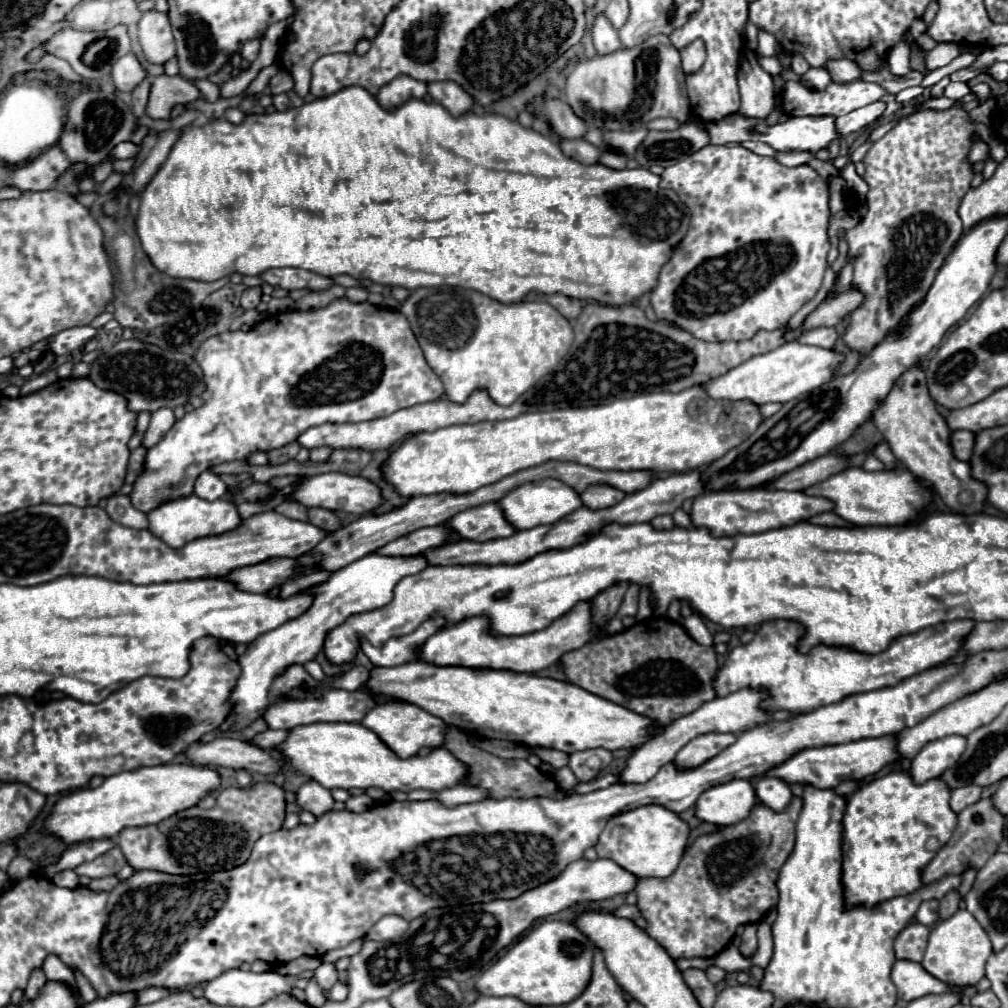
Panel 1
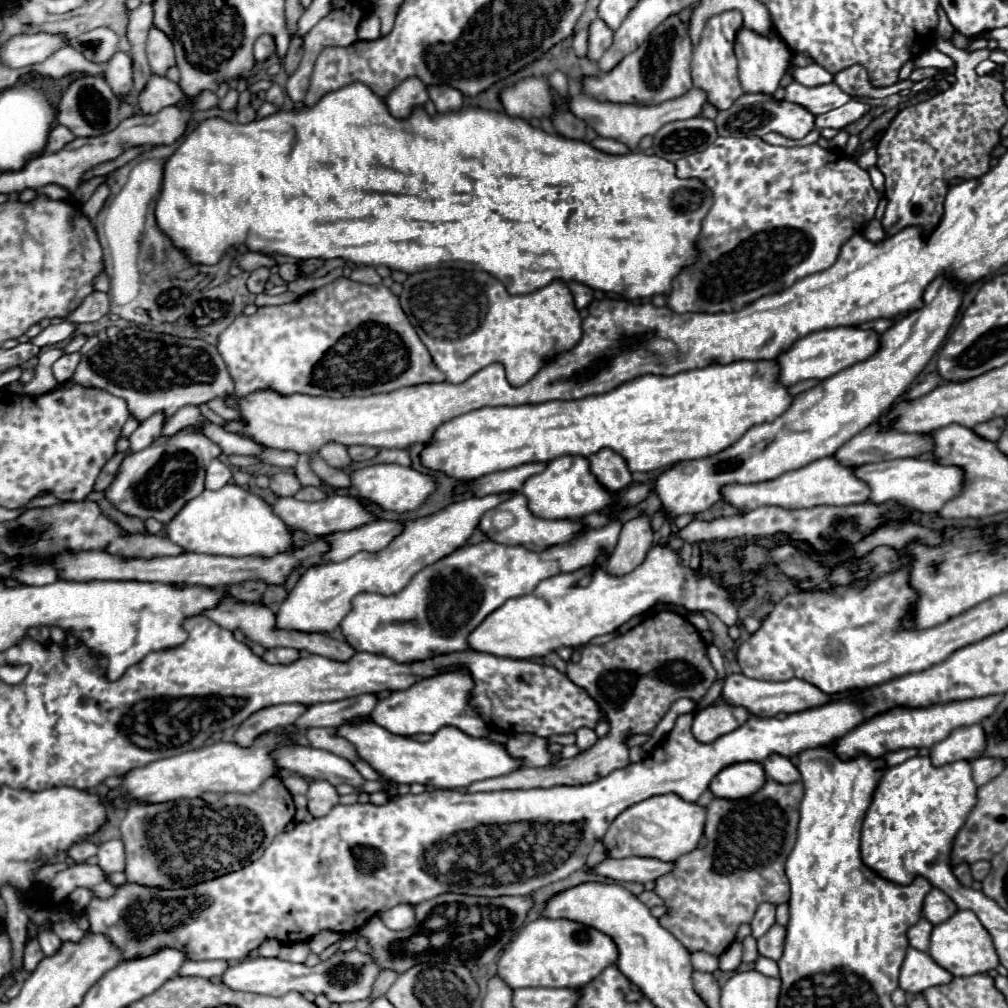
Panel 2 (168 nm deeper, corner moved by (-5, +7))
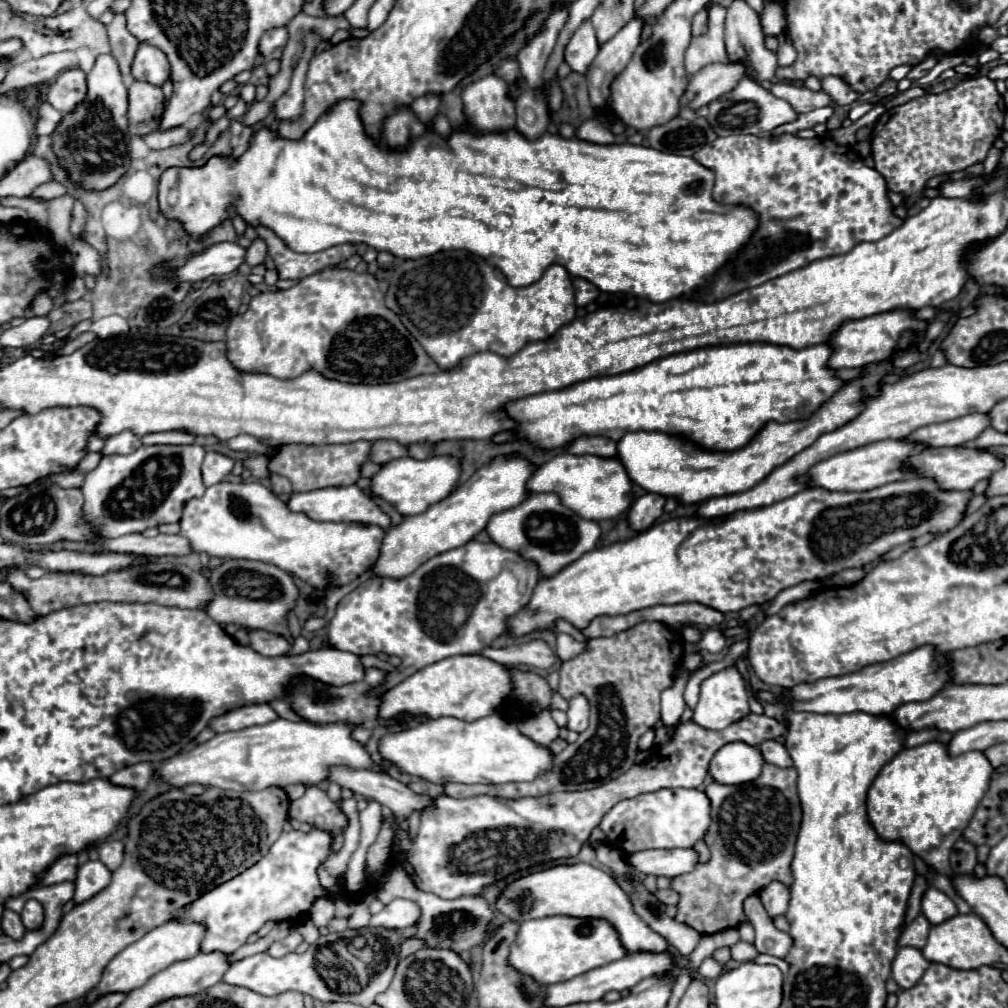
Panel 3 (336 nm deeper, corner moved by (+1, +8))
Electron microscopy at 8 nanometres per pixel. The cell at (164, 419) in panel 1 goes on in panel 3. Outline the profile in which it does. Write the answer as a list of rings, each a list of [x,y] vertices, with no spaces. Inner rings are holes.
[[[124,431],[124,433],[118,433],[110,439],[106,439],[104,447],[102,447],[102,455],[126,455],[126,453],[132,453],[140,447],[140,437],[136,437],[132,431]]]

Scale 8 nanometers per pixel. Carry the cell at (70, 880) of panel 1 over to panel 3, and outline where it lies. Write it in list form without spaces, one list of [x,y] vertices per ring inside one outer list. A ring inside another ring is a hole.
[[[86,861],[78,867],[74,903],[84,903],[110,883],[112,871],[102,861]]]

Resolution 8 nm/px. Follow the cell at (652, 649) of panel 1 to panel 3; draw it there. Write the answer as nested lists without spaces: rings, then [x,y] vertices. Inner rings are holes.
[[[642,621],[614,637],[590,639],[588,649],[564,661],[560,667],[560,695],[564,699],[582,693],[590,701],[590,725],[580,733],[578,741],[568,745],[554,759],[552,771],[540,775],[530,783],[504,785],[464,785],[446,783],[444,793],[454,799],[476,795],[518,799],[542,797],[558,791],[584,791],[600,787],[618,775],[624,775],[636,759],[638,739],[660,719],[660,693],[672,685],[674,669],[682,659],[682,639],[658,621]]]

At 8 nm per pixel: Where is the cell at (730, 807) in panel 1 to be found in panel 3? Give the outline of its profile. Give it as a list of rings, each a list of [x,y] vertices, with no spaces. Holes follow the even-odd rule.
[[[726,743],[716,751],[710,761],[710,775],[718,783],[726,785],[742,785],[754,781],[762,771],[764,759],[758,747],[750,747],[748,743]]]

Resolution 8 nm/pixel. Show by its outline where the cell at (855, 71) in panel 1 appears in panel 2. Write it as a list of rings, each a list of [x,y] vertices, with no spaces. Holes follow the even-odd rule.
[[[854,64],[850,68],[844,68],[836,74],[834,82],[844,90],[848,92],[850,96],[854,98],[886,98],[890,94],[898,94],[900,90],[904,88],[910,88],[912,82],[910,80],[900,80],[892,86],[886,86],[886,88],[876,88],[870,84],[870,78],[868,78],[868,72],[864,66],[860,64]]]

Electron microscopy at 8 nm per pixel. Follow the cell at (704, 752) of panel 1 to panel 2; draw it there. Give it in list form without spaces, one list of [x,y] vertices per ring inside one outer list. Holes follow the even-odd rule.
[[[720,700],[714,706],[698,712],[692,724],[692,736],[702,744],[712,744],[720,736],[734,732],[748,720],[746,708],[732,708],[722,704]]]

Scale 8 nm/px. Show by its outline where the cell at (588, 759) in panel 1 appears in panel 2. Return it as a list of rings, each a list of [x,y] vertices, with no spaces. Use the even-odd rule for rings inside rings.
[[[580,728],[580,730],[576,732],[576,746],[580,748],[580,752],[592,748],[592,744],[596,744],[596,740],[598,740],[598,736],[596,736],[596,732],[590,730],[590,728]]]

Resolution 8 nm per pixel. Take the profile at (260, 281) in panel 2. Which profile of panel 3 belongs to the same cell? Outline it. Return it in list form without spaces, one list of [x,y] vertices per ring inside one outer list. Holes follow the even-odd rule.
[[[254,239],[246,249],[246,263],[254,267],[264,263],[264,257],[266,257],[266,243],[262,243],[262,239]]]

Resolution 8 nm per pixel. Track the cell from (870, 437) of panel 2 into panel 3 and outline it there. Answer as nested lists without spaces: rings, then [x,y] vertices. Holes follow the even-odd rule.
[[[970,413],[946,423],[934,423],[916,429],[908,439],[922,441],[930,447],[954,447],[976,439],[984,429],[990,427],[988,413]]]

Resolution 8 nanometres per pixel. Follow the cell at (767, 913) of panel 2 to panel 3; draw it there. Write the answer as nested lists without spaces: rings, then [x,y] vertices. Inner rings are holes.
[[[774,881],[760,891],[760,899],[762,899],[770,917],[784,915],[788,909],[788,901],[790,901],[790,889],[784,883]]]

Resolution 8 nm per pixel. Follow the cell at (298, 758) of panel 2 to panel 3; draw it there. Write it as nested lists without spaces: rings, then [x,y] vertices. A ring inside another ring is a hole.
[[[332,767],[330,781],[338,783],[344,789],[352,789],[358,795],[374,799],[380,805],[386,805],[392,811],[396,823],[402,823],[414,811],[422,813],[424,809],[434,807],[434,799],[430,795],[414,793],[408,785],[392,779],[388,773]]]

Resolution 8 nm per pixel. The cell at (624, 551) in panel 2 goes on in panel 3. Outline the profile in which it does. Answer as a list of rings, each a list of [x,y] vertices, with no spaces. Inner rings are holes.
[[[644,493],[642,497],[638,497],[628,513],[630,525],[636,531],[646,531],[664,511],[664,503],[666,497],[658,495],[658,493]]]

